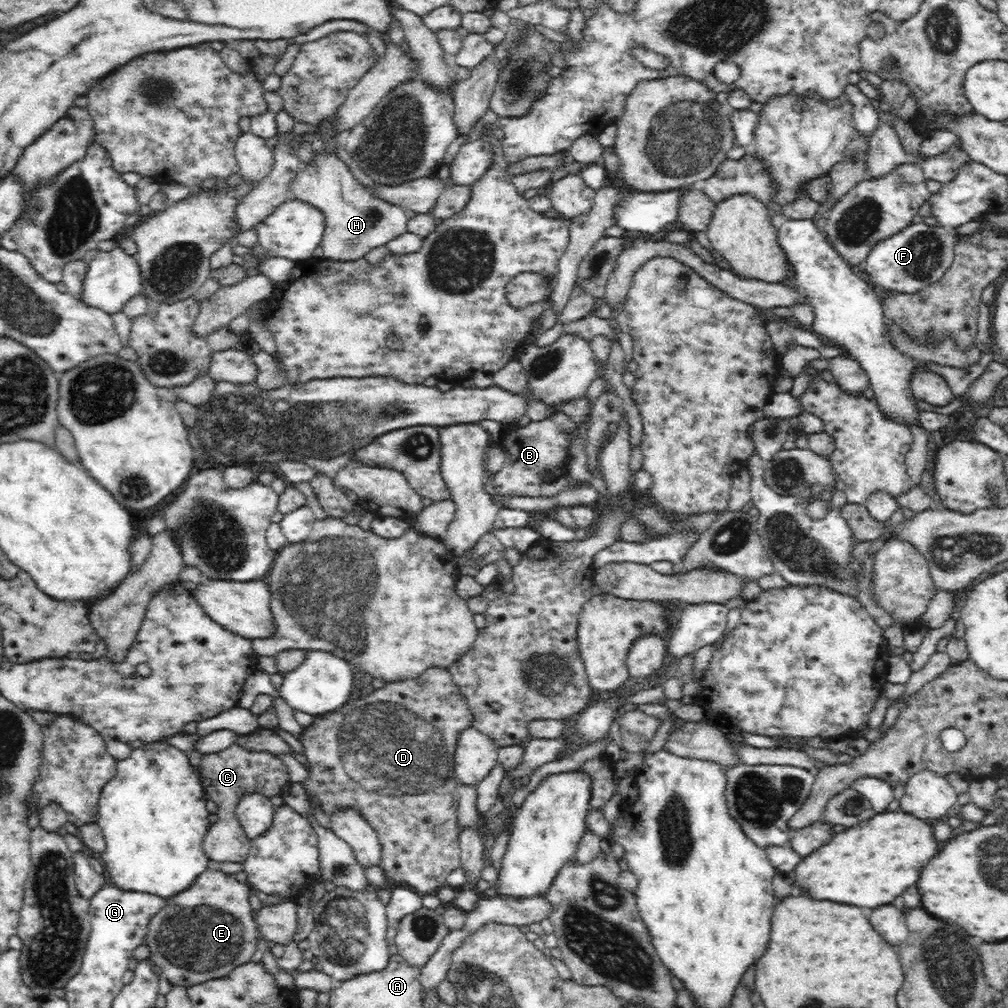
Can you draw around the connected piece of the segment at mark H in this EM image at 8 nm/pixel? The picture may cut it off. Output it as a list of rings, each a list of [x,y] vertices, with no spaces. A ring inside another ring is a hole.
[[[332,153],[316,154],[316,162],[298,171],[289,184],[290,196],[319,208],[325,216],[325,231],[321,242],[324,258],[334,262],[356,262],[371,250],[387,246],[406,232],[408,216],[404,209],[374,197],[362,187],[342,160]]]

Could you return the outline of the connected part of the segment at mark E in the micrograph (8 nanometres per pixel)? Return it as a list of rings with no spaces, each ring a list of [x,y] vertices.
[[[205,870],[183,891],[168,897],[165,907],[149,920],[145,936],[151,959],[173,987],[202,984],[204,981],[228,976],[236,967],[250,962],[256,952],[257,923],[250,907],[250,887],[223,871]]]

